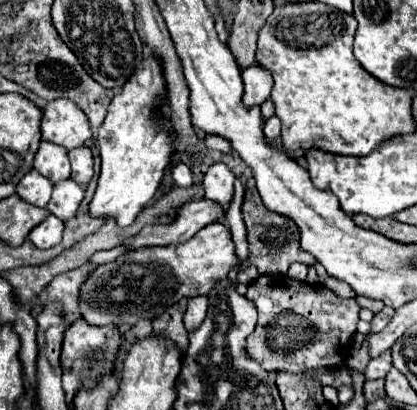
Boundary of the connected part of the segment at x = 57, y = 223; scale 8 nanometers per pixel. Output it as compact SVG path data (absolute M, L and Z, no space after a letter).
M49 215L43 223L39 223L31 233L29 233L29 241L39 247L39 249L49 249L57 243L61 243L63 237L63 221L57 219L55 215Z

